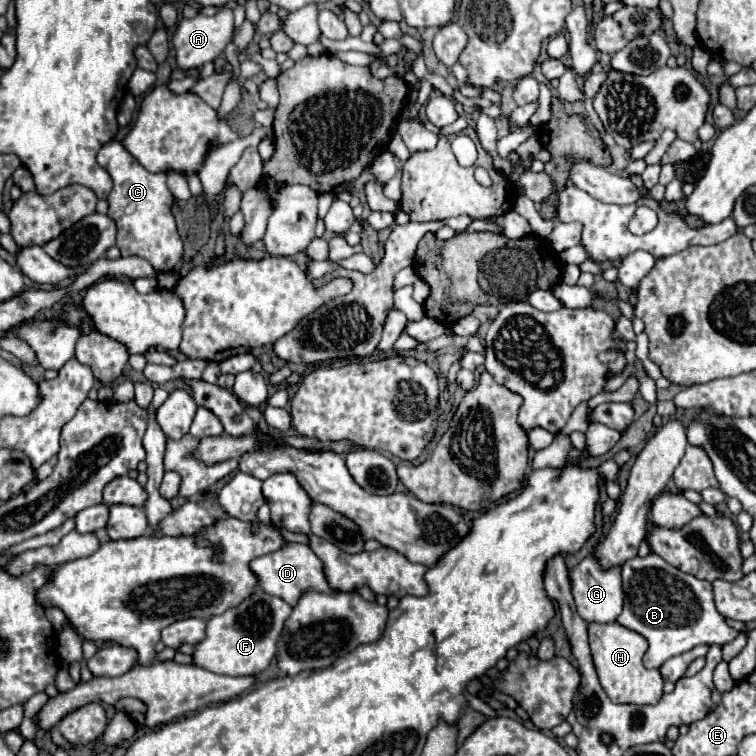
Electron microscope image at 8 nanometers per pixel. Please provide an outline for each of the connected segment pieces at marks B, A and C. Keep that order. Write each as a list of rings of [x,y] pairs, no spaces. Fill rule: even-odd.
[[[656,553],[628,559],[622,567],[622,581],[624,611],[616,621],[648,639],[650,647],[644,655],[644,665],[648,669],[660,669],[664,661],[682,655],[696,645],[706,643],[722,647],[738,637],[738,631],[726,625],[714,605],[712,583],[668,565]]]
[[[222,9],[220,13],[216,13],[212,17],[198,13],[194,19],[182,19],[172,35],[178,69],[182,69],[182,71],[200,69],[208,61],[214,61],[224,51],[226,43],[232,39],[232,33],[234,33],[234,17],[232,17],[230,9]]]
[[[120,141],[106,143],[98,153],[98,163],[110,173],[114,183],[108,195],[108,215],[118,225],[116,245],[120,247],[122,257],[138,255],[148,259],[156,271],[172,271],[184,255],[184,243],[172,215],[174,197],[166,185],[166,173],[146,171],[130,153],[126,153]]]

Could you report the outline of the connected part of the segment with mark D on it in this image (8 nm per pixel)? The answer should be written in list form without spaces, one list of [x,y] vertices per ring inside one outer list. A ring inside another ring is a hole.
[[[288,543],[282,549],[268,553],[260,559],[254,559],[250,563],[252,571],[258,577],[258,585],[264,593],[268,595],[276,595],[280,599],[284,599],[286,603],[290,603],[292,607],[300,601],[304,591],[320,591],[320,593],[338,593],[336,589],[332,589],[328,585],[326,573],[324,573],[324,563],[316,557],[316,553],[312,553],[312,549],[308,549],[308,545],[300,545],[300,543]]]

